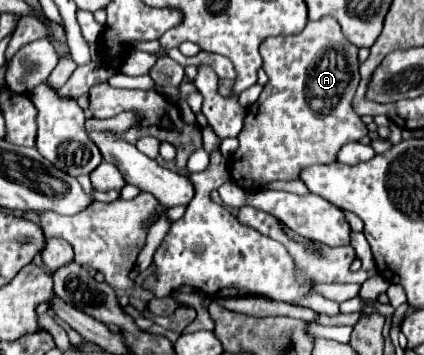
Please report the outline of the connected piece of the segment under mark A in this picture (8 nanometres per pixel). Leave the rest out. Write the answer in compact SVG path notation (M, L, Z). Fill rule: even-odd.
M333 17L309 21L299 35L277 35L269 37L261 45L263 69L269 77L259 99L247 109L245 125L237 135L239 147L229 157L231 179L241 189L263 189L273 181L295 181L301 177L301 169L309 165L329 165L337 161L341 145L367 137L367 127L361 117L353 111L351 101L361 81L357 47L351 45L343 35L341 27Z

